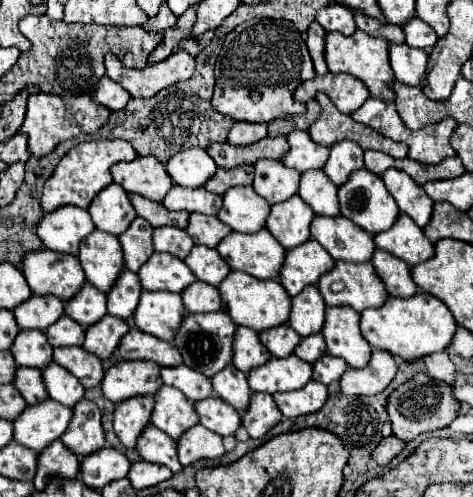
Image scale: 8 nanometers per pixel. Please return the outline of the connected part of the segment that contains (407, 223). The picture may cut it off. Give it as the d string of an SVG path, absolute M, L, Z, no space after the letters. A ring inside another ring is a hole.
M400 213L392 229L376 233L374 243L378 249L384 249L406 261L410 267L430 259L434 251L434 245L424 237L422 229L406 213Z

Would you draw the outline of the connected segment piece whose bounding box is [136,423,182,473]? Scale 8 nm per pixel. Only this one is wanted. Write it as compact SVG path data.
M148 423L148 429L140 435L140 441L136 443L136 451L144 461L162 463L174 473L182 469L176 455L176 443L164 431L156 429L152 423Z

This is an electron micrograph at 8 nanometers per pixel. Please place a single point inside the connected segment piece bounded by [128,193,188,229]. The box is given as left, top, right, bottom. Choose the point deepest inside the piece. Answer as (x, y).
(155, 213)

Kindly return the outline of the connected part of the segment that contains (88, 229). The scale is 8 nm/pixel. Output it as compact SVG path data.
M64 205L56 213L44 213L38 225L38 237L42 243L60 253L78 253L78 243L94 231L94 223L86 209L76 209L74 205Z

